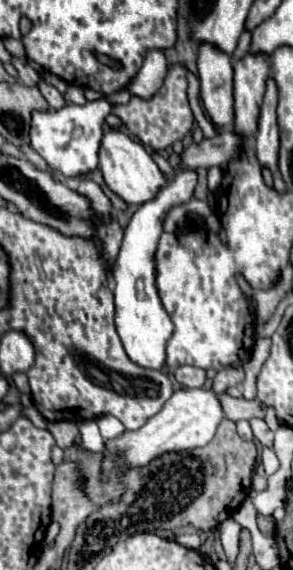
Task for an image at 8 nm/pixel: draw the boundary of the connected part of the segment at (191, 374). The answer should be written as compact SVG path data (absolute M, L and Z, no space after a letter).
M180 366L174 370L174 378L186 388L200 388L206 382L206 372L194 366Z

